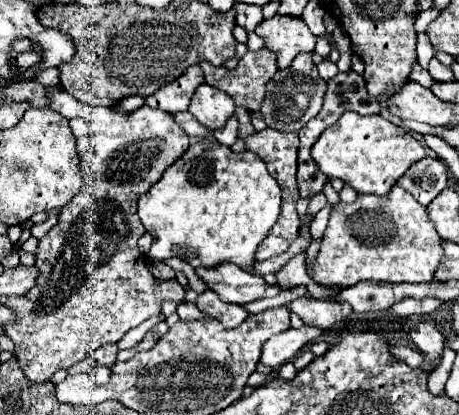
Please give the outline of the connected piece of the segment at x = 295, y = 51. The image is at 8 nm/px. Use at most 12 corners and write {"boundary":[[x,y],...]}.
{"boundary":[[296,17],[262,21],[256,33],[272,49],[278,69],[312,53],[316,37]]}

